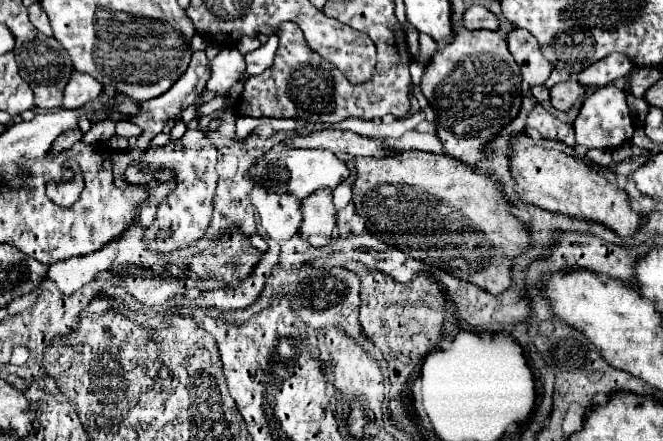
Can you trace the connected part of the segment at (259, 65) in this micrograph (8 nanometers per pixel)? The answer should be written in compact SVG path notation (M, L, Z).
M270 36L266 44L262 44L258 50L254 52L248 52L244 56L244 62L246 62L246 70L244 74L240 76L240 80L248 78L248 76L256 76L256 74L262 74L266 68L272 66L274 62L274 54L276 54L276 48L278 48L278 36Z

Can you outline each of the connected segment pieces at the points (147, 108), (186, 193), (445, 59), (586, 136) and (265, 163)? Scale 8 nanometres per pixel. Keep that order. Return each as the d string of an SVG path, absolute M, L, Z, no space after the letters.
M194 52L188 70L180 76L180 80L178 80L178 82L176 82L166 94L162 94L162 96L158 96L158 98L154 98L154 100L142 102L138 114L128 114L126 118L128 118L130 122L134 122L136 126L142 128L142 134L140 134L138 141L132 146L132 148L136 149L139 154L142 154L142 152L148 147L151 139L155 137L158 132L164 130L164 126L166 126L166 122L168 122L170 118L178 116L184 108L196 104L198 96L200 96L202 90L206 88L206 82L210 80L210 74L212 74L212 72L210 72L210 60L206 58L206 54L204 54L204 52Z
M188 130L182 140L170 142L168 146L162 148L150 148L142 154L140 166L150 170L150 168L174 168L176 170L176 186L172 188L168 200L164 200L158 206L158 216L154 224L146 230L146 246L150 250L160 250L160 252L170 252L176 248L184 248L190 244L196 244L204 230L210 224L212 216L212 198L214 198L214 188L218 182L216 174L216 164L218 164L218 148L214 142L210 142L202 132L198 130Z
M460 26L458 34L438 52L434 52L432 60L426 64L424 74L422 74L422 94L428 98L434 114L436 114L436 132L438 138L442 140L444 154L450 154L464 164L478 164L486 160L486 148L490 142L498 136L498 132L510 124L522 106L522 96L520 96L520 68L514 62L512 54L508 52L506 40L494 32L494 30L468 30Z
M604 86L592 92L582 108L580 114L574 120L574 130L576 130L576 144L584 144L586 148L604 148L604 150L614 150L622 146L626 140L632 138L634 134L634 122L630 116L630 108L626 104L626 96L618 86Z
M290 148L290 150L270 150L266 152L258 164L250 170L250 176L254 180L256 186L268 190L268 192L278 192L278 188L288 190L290 194L298 196L298 198L306 198L312 192L320 190L320 188L330 188L334 190L342 180L346 180L350 176L348 166L330 150L298 150L298 148Z

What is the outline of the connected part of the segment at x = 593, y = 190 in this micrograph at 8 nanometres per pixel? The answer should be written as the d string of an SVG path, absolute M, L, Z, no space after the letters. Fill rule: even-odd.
M526 134L514 138L512 160L512 178L516 180L516 192L522 202L544 208L548 212L566 214L572 218L582 218L590 222L604 224L614 230L618 236L634 236L642 224L642 216L638 216L628 200L628 194L618 188L616 174L610 168L598 170L598 166L584 162L574 148L562 142L550 140L534 140Z

